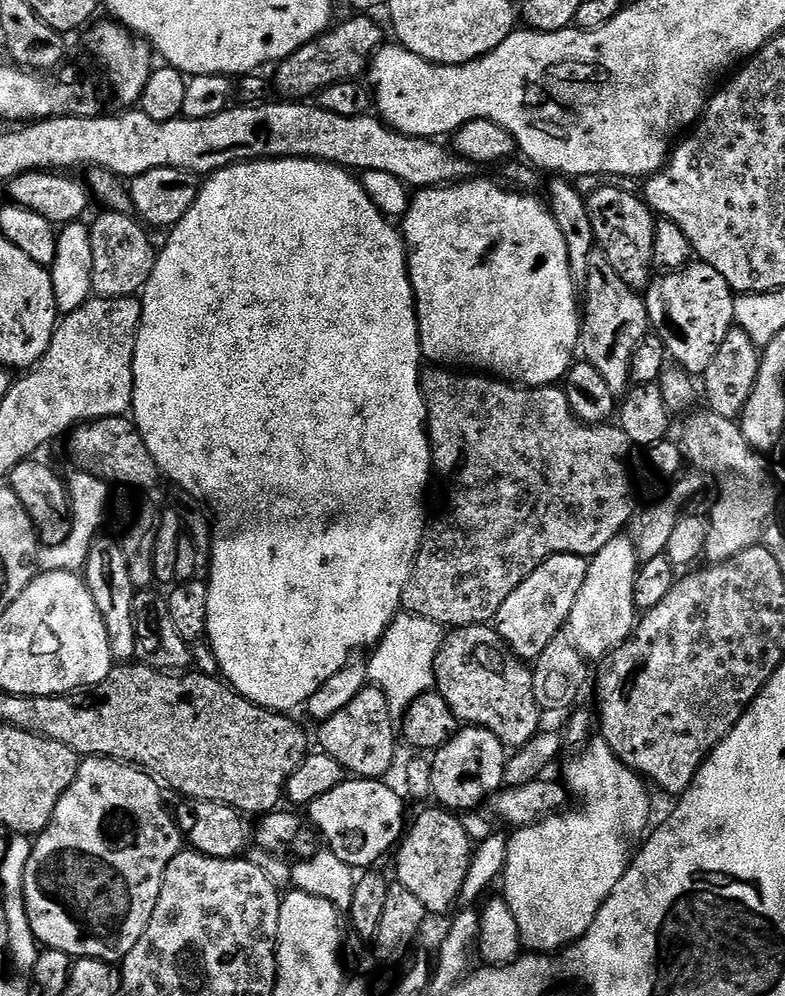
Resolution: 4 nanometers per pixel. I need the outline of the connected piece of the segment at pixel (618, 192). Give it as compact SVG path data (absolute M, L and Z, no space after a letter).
M600 188L587 197L588 213L599 252L606 254L610 266L614 266L618 278L622 278L626 286L644 290L654 279L652 263L657 217L637 193L636 196L624 188Z

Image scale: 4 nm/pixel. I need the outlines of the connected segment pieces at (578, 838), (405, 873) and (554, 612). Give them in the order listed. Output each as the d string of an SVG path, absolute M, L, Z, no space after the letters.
M603 738L594 740L580 750L585 752L578 753L565 766L562 777L568 792L575 799L577 796L584 808L577 812L564 810L546 816L529 828L515 829L508 837L508 853L502 875L502 898L510 910L514 910L521 945L536 954L555 954L583 938L586 930L590 930L598 910L602 910L606 898L610 898L614 886L622 882L634 855L632 840L639 841L650 828L648 819L652 816L652 800L648 797L649 785L613 754Z
M431 806L425 812L416 816L416 821L407 825L406 831L395 849L396 877L395 879L430 914L436 912L451 913L452 907L457 907L460 891L466 882L466 874L470 870L470 862L474 851L474 843L468 837L459 815L449 812L447 808Z
M551 556L516 587L506 602L502 602L494 627L513 654L525 662L534 662L553 638L565 631L570 610L574 610L574 598L578 598L578 590L582 590L582 582L586 582L587 569L588 560L583 556Z

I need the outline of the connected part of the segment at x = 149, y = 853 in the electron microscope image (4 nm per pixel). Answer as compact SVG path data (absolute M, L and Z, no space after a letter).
M90 756L80 761L80 769L74 778L74 782L58 798L58 806L54 806L54 814L44 831L35 837L30 862L26 866L26 878L24 879L24 897L26 898L26 910L30 918L32 933L44 948L62 950L73 958L94 958L105 960L107 964L119 965L138 946L138 938L146 934L146 926L150 926L150 918L154 914L154 906L158 906L158 894L162 890L162 878L166 874L166 866L182 850L182 828L168 817L164 809L164 796L160 793L161 785L157 777L119 760L109 760L99 756Z

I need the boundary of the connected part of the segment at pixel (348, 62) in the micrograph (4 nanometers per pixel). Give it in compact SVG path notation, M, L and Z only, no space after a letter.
M368 14L353 15L353 20L344 20L340 25L329 27L327 32L323 32L317 40L311 40L309 44L304 44L300 47L293 56L288 56L285 60L281 60L275 65L276 72L276 88L274 84L274 92L277 92L277 97L283 98L288 102L308 102L313 98L319 97L320 93L325 92L330 86L335 84L347 84L356 82L361 79L360 75L369 71L372 57L380 51L385 43L384 32L380 29L380 24Z

